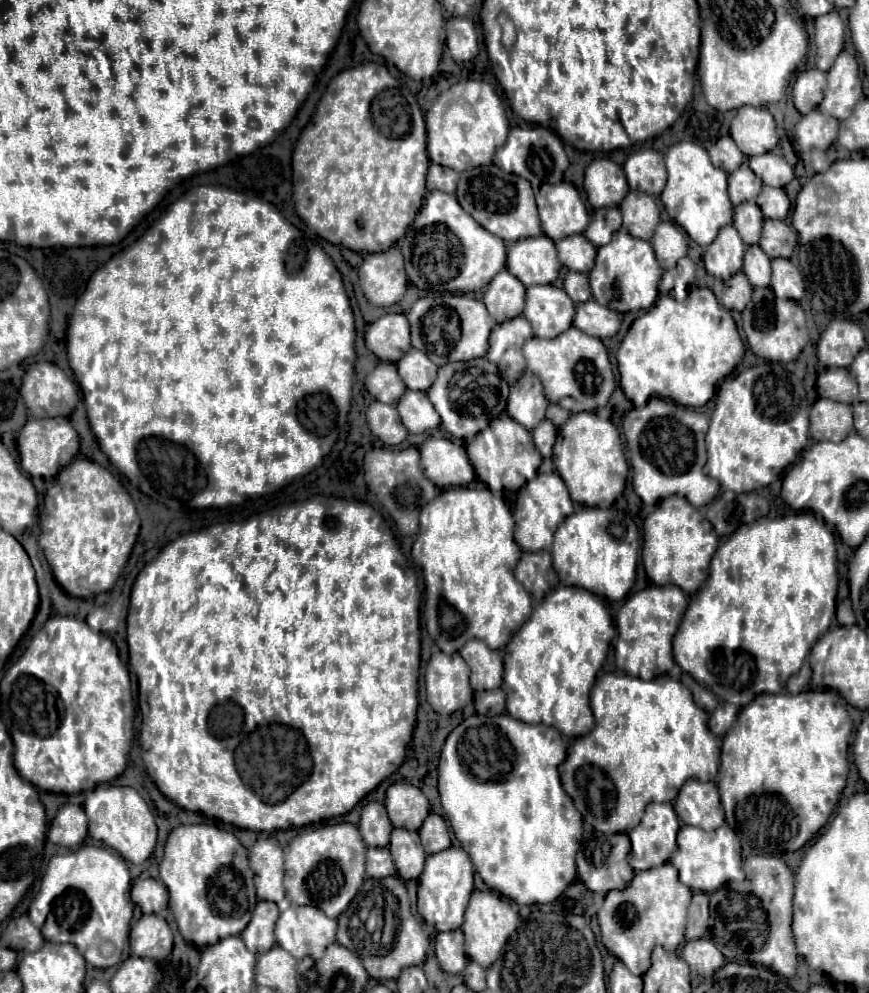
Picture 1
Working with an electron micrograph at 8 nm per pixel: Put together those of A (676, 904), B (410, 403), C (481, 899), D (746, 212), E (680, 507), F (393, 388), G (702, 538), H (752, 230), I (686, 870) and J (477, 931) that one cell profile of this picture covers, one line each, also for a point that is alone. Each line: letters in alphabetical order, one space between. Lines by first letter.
A
B
C J
D H
E G
F
I

